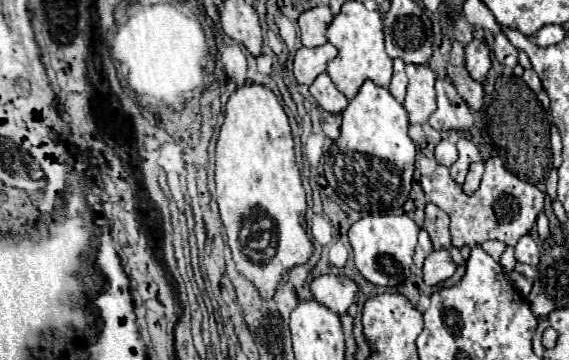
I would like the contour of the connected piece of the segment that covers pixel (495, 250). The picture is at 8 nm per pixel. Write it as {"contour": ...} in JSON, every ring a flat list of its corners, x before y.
{"contour":[[488,240,488,242,482,244,482,248,484,248,496,262,500,262,500,256,502,256,506,244,504,244,504,242,498,242,498,240]]}

